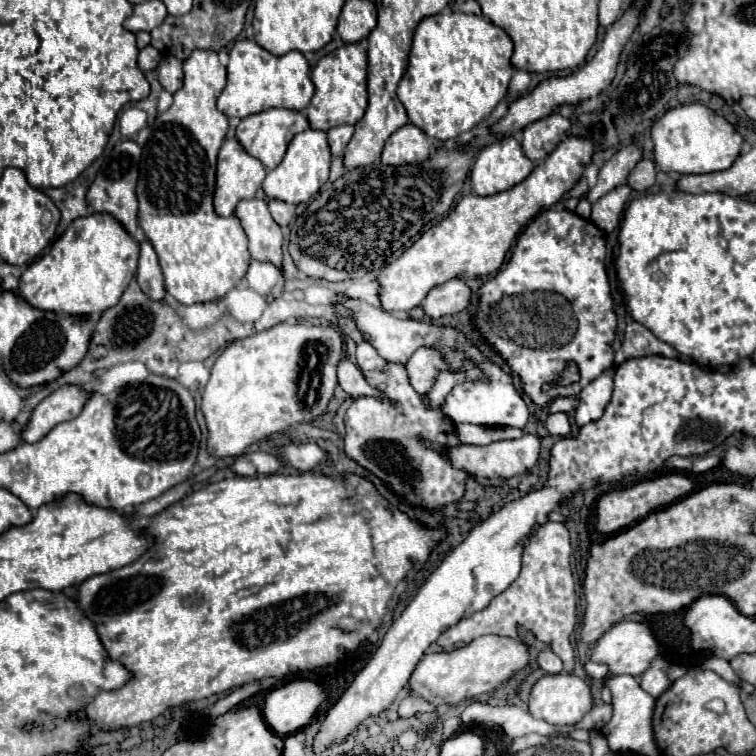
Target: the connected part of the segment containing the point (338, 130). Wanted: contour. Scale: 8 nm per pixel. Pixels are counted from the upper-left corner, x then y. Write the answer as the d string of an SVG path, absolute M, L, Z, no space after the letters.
M348 124L328 130L328 144L330 144L332 156L340 156L344 152L344 148L350 142L352 134L354 134L354 126L348 126Z

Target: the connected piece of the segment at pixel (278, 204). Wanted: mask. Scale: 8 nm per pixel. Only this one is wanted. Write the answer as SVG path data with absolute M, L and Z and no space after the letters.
M268 200L268 208L270 208L272 218L280 226L286 226L294 218L294 214L296 214L296 206L288 204L288 202L282 202L282 200Z

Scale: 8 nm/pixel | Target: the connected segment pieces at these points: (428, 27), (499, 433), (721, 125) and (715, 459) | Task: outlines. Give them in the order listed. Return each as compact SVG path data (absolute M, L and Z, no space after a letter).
M446 10L422 20L414 34L408 70L398 84L398 100L404 104L410 122L422 128L428 136L442 142L458 138L460 134L476 128L484 118L492 114L496 104L508 92L508 84L514 72L514 66L510 62L512 50L514 48L510 36L482 16Z
M458 424L456 426L456 436L464 444L490 444L498 440L510 440L510 438L520 438L524 432L518 428L482 428L474 424Z
M690 102L668 108L662 118L652 126L654 162L662 172L678 174L706 174L718 172L732 166L744 146L740 132L724 118L714 114L708 106Z
M704 456L704 458L696 458L694 460L694 472L708 472L712 468L716 468L720 464L720 456Z

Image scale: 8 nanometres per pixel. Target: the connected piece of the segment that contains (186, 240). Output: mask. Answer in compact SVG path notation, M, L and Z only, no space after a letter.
M198 50L184 60L184 86L174 94L174 104L156 116L152 136L142 150L140 178L136 186L138 222L144 236L154 246L164 274L166 292L180 304L218 300L232 290L248 270L248 238L236 216L222 218L214 212L216 158L228 132L228 116L216 108L216 100L226 86L226 68L218 62L216 52Z

